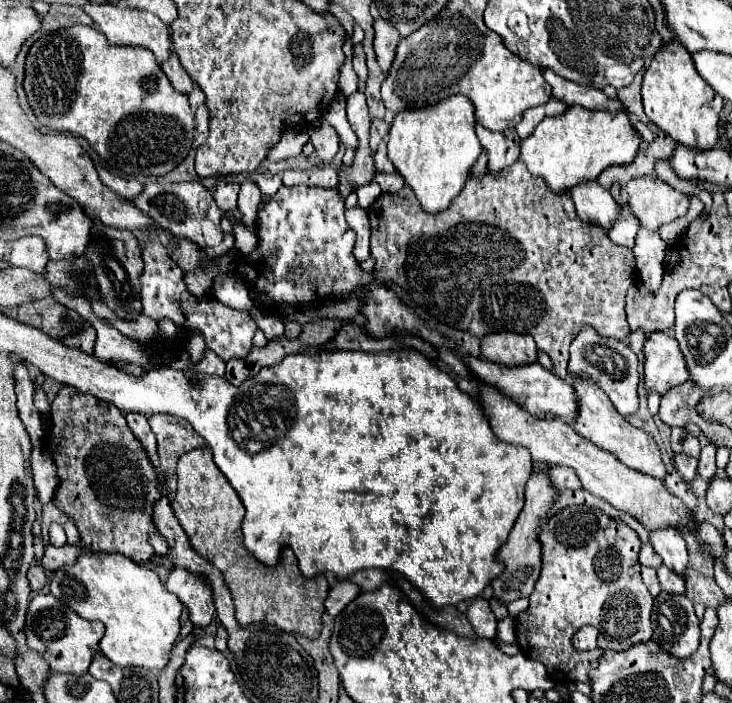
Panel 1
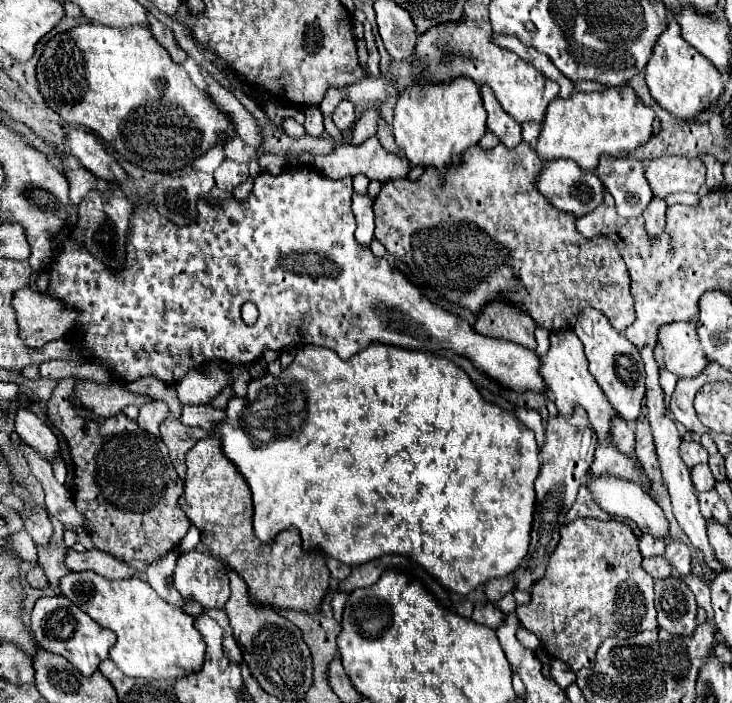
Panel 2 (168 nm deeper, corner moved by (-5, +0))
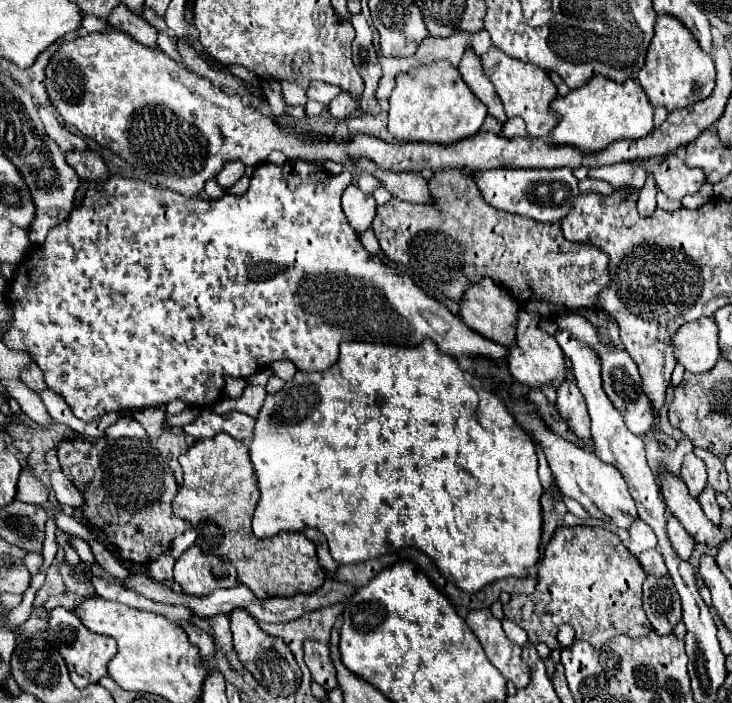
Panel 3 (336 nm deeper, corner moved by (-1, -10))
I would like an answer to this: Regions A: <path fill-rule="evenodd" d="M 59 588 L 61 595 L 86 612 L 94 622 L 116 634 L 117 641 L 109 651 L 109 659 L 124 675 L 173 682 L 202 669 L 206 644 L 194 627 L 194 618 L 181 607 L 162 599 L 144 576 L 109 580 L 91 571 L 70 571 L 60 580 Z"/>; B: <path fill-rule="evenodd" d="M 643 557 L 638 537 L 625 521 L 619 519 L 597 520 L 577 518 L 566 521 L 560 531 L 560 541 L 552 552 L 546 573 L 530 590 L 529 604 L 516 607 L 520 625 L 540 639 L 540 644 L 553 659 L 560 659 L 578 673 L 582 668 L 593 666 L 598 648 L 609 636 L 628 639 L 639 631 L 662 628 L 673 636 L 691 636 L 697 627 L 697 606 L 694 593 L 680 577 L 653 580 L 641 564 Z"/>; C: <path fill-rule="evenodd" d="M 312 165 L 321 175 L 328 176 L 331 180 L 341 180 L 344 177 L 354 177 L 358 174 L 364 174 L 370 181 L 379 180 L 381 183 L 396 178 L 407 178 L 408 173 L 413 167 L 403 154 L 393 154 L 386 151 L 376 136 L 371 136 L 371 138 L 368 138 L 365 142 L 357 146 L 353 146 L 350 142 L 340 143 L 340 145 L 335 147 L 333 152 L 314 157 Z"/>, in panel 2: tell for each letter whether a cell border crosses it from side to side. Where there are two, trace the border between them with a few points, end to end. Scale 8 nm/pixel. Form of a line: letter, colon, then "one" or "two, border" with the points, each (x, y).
A: one
B: two, border (655, 581), (654, 607), (656, 621), (659, 626)
C: one

